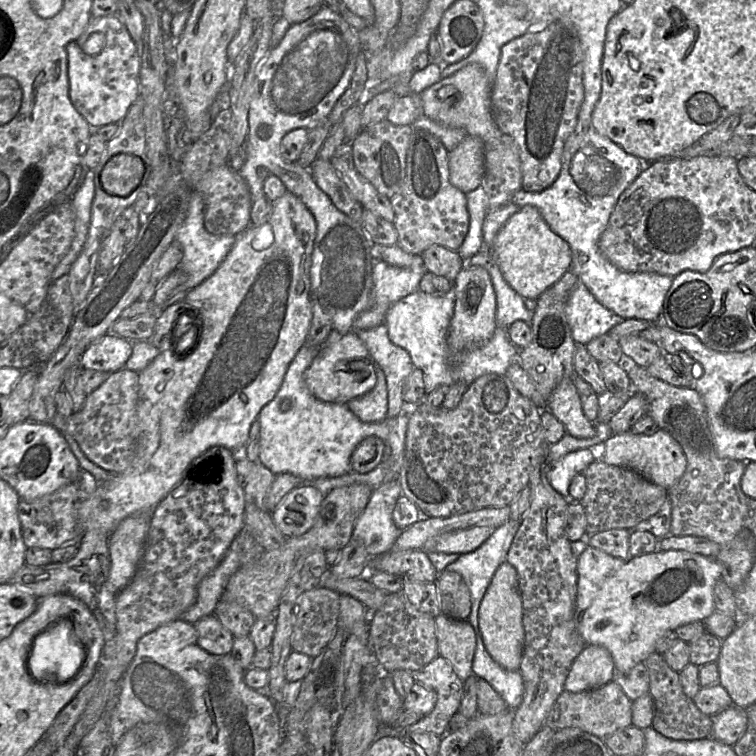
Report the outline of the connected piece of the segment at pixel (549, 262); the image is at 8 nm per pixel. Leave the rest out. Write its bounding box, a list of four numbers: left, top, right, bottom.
[489,206,571,299]

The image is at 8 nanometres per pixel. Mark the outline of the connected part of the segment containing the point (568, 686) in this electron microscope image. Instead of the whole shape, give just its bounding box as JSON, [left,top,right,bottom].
[564,645,615,693]

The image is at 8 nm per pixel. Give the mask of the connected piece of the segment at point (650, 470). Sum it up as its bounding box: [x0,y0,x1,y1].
[590,430,686,488]

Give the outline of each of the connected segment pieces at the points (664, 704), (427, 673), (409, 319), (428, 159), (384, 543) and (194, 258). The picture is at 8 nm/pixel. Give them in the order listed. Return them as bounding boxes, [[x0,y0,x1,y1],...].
[[644,651,712,740],[403,655,462,736],[384,288,519,394],[390,130,469,255],[352,478,402,557],[160,191,236,309]]

